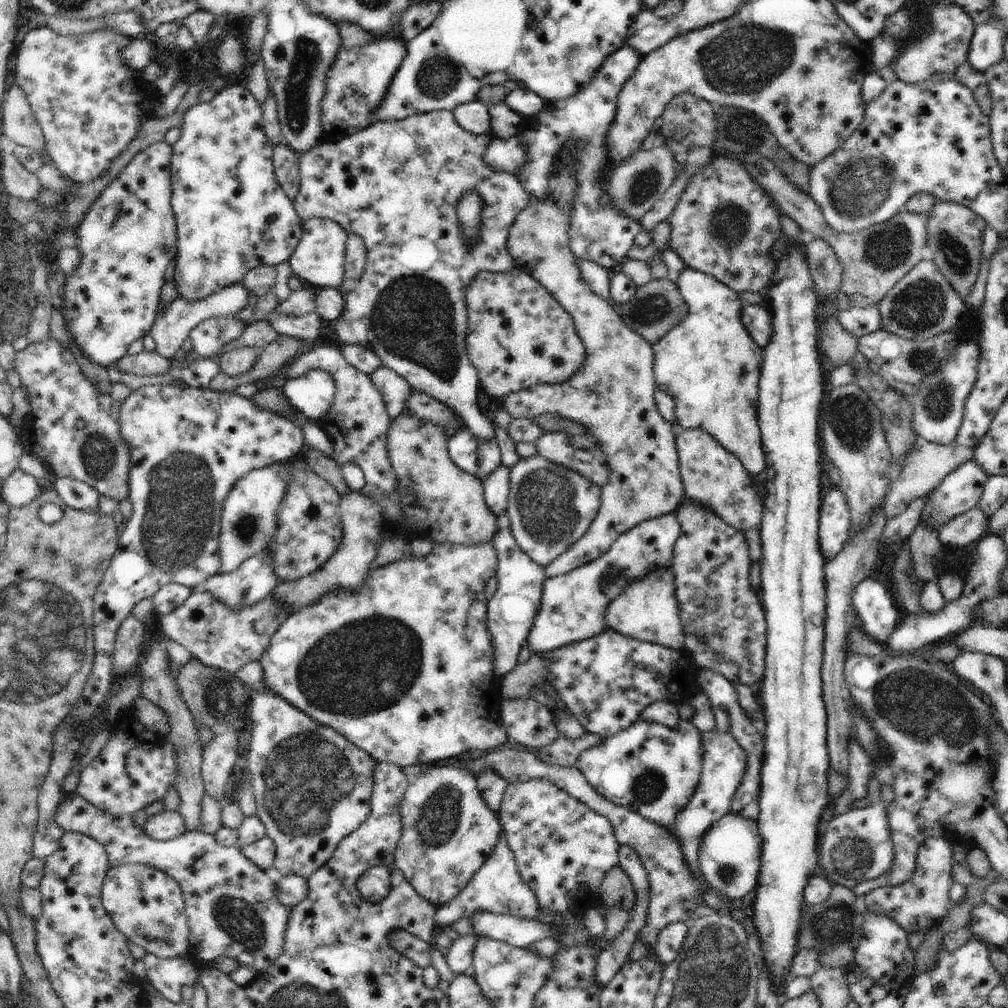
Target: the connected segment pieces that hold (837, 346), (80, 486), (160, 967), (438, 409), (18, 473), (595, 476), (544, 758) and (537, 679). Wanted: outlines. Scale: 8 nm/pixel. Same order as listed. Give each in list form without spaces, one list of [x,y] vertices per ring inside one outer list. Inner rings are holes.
[[[832,316],[824,322],[824,326],[818,332],[818,339],[820,352],[836,368],[859,357],[857,349],[859,338],[844,328],[838,322],[837,316]]]
[[[70,476],[59,478],[52,486],[66,506],[88,512],[98,511],[101,494],[85,482]]]
[[[147,953],[143,958],[143,962],[146,969],[146,980],[155,988],[156,992],[173,1003],[184,1002],[180,993],[182,986],[185,984],[194,985],[198,982],[200,965],[192,962],[187,956],[175,959],[163,959]]]
[[[413,390],[404,411],[410,411],[411,415],[441,424],[446,427],[449,438],[458,431],[456,430],[455,414],[451,411],[451,408],[426,393]]]
[[[18,467],[3,480],[1,500],[7,502],[11,507],[21,507],[28,504],[34,497],[40,496],[44,490],[37,478],[20,470]]]
[[[544,433],[535,447],[542,458],[581,474],[599,487],[608,480],[607,460],[586,434]]]
[[[559,734],[554,744],[549,747],[542,747],[537,758],[543,763],[560,765],[563,767],[574,767],[578,757],[588,749],[598,746],[604,740],[600,735],[586,734],[576,740],[568,740],[564,735]]]
[[[538,653],[534,654],[528,663],[517,664],[500,680],[502,698],[508,700],[528,698],[532,685],[544,682],[547,668]]]

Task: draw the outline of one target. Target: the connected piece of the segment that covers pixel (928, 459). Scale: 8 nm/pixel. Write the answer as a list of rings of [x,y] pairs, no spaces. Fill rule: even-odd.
[[[928,441],[922,446],[912,447],[905,454],[902,471],[893,482],[892,490],[886,495],[883,511],[887,520],[901,515],[915,500],[927,498],[948,474],[974,458],[974,449],[962,445],[939,445]]]

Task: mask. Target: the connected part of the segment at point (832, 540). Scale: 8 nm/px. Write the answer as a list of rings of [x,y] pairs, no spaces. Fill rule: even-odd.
[[[832,490],[821,506],[819,518],[820,546],[828,560],[832,560],[850,541],[850,507],[846,495]]]

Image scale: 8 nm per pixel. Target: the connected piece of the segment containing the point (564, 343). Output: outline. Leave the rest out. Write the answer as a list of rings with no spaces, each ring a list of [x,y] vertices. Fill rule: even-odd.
[[[512,267],[509,271],[503,273],[493,273],[492,271],[480,271],[468,283],[466,289],[465,301],[468,313],[468,328],[466,335],[466,350],[469,361],[478,371],[478,376],[483,390],[492,396],[495,400],[502,400],[510,393],[515,393],[538,383],[556,384],[568,380],[574,376],[582,366],[585,359],[585,348],[576,332],[574,322],[571,316],[566,312],[565,308],[544,288],[530,273],[522,270],[520,267]]]

